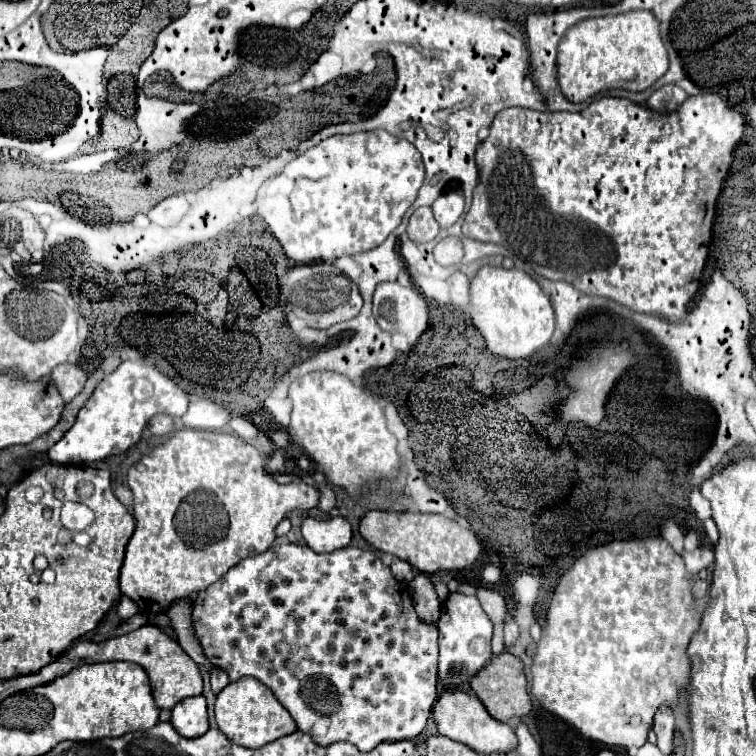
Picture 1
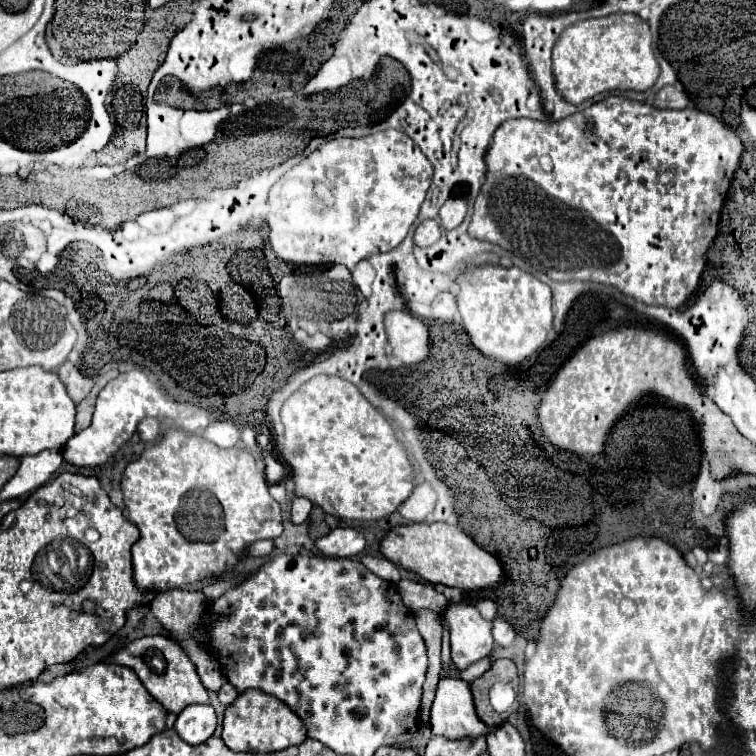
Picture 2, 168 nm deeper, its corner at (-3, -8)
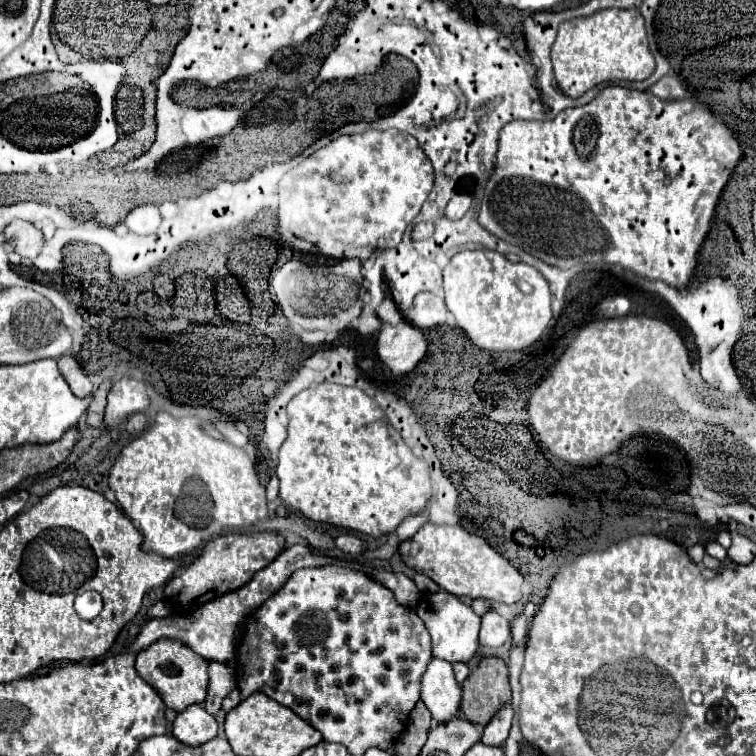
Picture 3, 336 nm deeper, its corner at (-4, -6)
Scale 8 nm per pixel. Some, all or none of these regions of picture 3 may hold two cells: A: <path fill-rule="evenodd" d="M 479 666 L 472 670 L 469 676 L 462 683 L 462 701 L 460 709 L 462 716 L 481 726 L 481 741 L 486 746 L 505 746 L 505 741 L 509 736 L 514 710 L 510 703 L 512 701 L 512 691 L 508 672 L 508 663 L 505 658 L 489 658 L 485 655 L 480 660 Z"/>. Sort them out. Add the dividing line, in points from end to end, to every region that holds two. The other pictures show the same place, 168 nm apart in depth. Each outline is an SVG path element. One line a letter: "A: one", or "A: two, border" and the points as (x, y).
A: two, border (509, 703), (504, 704), (483, 728)

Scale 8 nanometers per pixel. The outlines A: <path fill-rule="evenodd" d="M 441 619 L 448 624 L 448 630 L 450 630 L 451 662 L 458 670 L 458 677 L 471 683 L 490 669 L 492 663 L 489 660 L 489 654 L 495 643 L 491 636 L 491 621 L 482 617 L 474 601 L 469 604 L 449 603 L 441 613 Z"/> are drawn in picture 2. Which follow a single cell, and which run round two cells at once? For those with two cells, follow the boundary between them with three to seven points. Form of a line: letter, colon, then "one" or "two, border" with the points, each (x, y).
A: two, border (488, 657), (483, 657), (467, 668), (458, 671)

